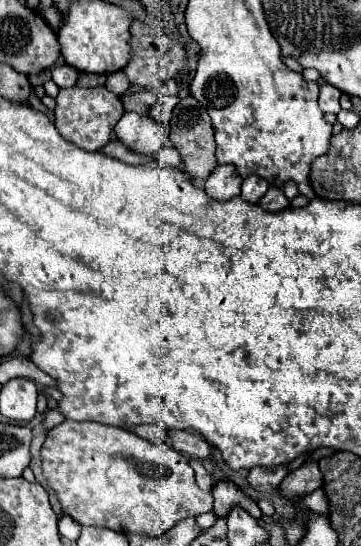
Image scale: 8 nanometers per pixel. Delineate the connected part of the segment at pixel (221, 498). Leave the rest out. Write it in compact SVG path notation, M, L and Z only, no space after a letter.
M221 481L213 487L213 513L215 517L227 517L233 505L241 505L255 519L262 517L262 512L253 499L249 499L233 481Z

